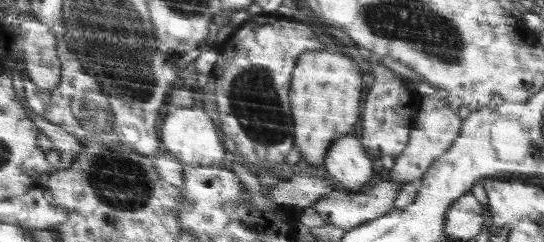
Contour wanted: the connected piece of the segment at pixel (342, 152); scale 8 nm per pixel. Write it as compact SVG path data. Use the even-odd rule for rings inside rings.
M347 134L332 143L331 148L328 149L324 167L327 173L334 177L336 188L342 186L350 193L356 193L372 178L372 160L368 158L364 149L358 135Z

